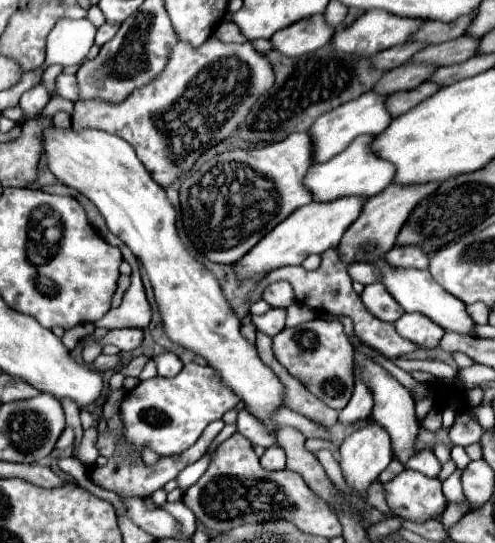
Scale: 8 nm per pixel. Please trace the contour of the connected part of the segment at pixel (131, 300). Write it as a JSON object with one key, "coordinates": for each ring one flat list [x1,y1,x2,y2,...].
{"coordinates":[[121,245,121,253,133,267,131,285,123,295,123,303,117,309,111,309,103,319,99,319,95,323,95,327,105,327,105,329,139,327,139,329,145,329,151,321,151,307,149,307,149,301,145,297,145,289,141,283,139,263,127,245]]}

